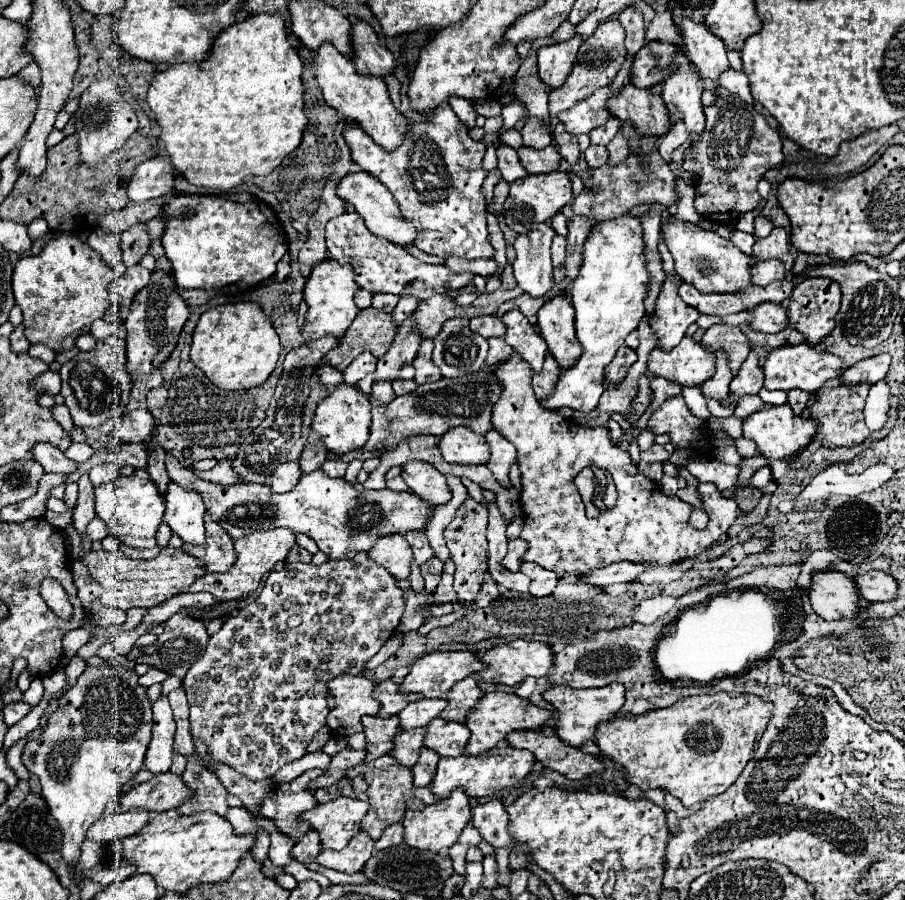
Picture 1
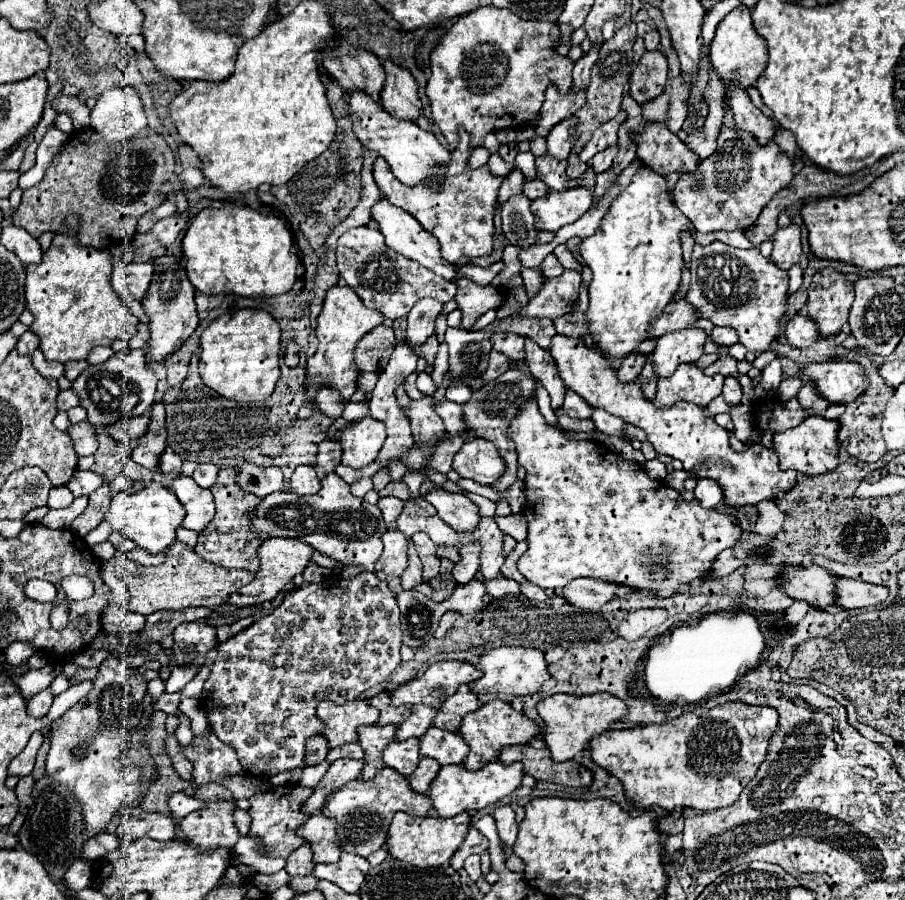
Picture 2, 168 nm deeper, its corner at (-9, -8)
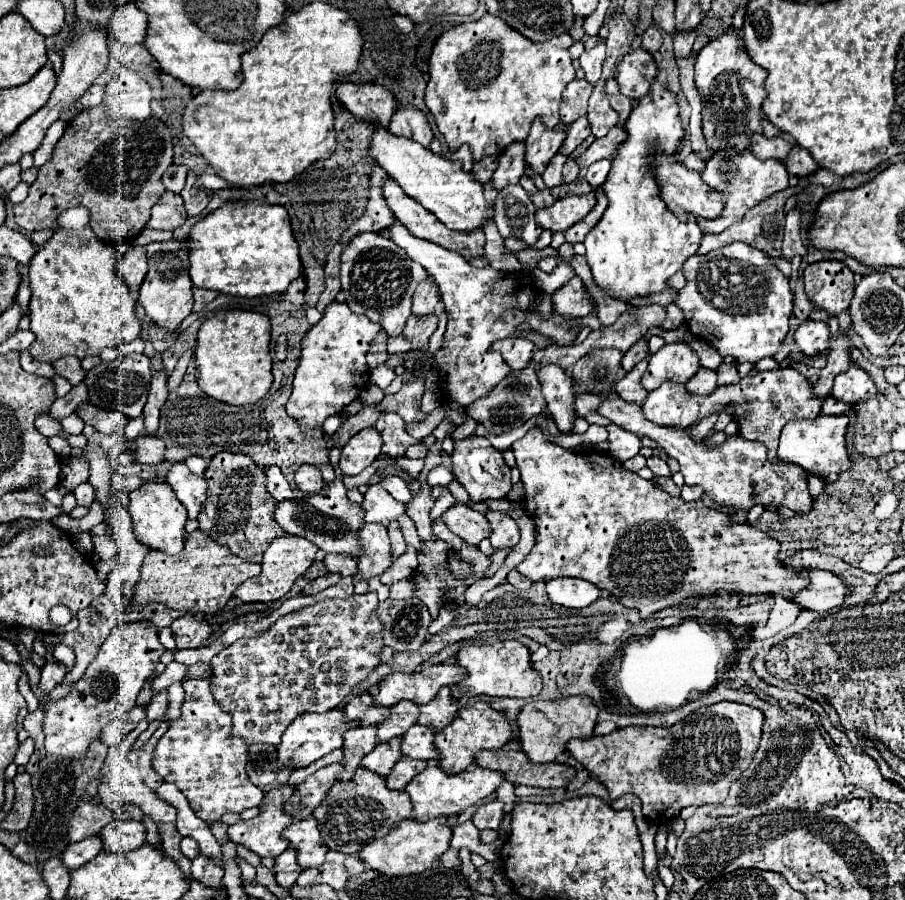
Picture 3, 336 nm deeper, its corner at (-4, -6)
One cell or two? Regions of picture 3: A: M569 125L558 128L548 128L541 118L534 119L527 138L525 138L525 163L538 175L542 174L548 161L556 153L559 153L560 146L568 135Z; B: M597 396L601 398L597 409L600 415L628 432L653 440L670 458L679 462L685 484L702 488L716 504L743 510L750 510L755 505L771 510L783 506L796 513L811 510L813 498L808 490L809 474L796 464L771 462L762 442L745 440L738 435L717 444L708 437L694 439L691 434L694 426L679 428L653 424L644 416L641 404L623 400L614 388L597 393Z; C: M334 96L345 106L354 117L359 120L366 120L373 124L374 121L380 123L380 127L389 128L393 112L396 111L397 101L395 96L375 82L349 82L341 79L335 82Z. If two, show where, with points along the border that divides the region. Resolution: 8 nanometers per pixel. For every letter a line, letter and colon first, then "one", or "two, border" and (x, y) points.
A: one
B: one
C: one

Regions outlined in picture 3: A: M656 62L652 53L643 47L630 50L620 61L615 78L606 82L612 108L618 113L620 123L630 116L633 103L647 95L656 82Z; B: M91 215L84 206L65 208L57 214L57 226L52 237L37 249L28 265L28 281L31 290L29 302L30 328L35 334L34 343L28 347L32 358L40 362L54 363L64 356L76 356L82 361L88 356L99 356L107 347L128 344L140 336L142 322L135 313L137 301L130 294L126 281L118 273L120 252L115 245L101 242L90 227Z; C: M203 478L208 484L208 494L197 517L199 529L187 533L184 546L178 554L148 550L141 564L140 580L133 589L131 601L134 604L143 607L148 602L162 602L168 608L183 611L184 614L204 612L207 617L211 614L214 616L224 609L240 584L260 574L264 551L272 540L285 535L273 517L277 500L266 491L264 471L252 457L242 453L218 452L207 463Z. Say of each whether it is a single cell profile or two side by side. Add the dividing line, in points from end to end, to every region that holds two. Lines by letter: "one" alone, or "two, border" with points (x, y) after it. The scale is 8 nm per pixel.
A: two, border (615, 78), (618, 89), (633, 102)
B: one
C: two, border (199, 528), (218, 545), (222, 545), (235, 555), (247, 561), (260, 563)

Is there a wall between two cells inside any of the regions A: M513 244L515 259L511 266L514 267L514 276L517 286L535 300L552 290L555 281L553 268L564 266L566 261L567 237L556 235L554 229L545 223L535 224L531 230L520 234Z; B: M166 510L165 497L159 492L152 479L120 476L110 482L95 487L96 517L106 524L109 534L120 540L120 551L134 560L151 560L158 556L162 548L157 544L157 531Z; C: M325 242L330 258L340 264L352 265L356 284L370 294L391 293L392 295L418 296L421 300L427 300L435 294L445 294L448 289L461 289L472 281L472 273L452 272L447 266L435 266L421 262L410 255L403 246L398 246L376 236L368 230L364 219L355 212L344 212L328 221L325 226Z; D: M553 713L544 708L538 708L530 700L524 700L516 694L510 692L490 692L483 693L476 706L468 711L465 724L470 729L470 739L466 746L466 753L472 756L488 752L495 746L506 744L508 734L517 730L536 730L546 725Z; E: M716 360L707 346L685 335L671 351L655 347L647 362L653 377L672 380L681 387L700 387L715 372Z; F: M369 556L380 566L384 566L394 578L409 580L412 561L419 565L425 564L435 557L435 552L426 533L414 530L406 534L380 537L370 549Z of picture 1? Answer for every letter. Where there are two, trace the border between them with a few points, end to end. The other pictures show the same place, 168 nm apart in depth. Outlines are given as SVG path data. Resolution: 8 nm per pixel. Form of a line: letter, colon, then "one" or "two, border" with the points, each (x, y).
A: two, border (556, 235), (550, 244), (550, 258), (553, 267)
B: two, border (121, 544), (124, 543), (138, 549), (150, 548), (157, 544)
C: one
D: one
E: one
F: two, border (402, 535), (411, 547), (414, 560)

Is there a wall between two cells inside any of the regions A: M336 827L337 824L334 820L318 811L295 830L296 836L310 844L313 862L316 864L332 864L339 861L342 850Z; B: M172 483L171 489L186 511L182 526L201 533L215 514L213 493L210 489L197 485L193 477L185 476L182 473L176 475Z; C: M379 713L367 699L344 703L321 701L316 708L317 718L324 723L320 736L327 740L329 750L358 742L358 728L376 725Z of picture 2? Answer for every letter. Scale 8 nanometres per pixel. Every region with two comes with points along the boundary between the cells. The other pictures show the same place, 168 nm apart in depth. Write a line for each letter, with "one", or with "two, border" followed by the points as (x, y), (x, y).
A: one
B: one
C: one

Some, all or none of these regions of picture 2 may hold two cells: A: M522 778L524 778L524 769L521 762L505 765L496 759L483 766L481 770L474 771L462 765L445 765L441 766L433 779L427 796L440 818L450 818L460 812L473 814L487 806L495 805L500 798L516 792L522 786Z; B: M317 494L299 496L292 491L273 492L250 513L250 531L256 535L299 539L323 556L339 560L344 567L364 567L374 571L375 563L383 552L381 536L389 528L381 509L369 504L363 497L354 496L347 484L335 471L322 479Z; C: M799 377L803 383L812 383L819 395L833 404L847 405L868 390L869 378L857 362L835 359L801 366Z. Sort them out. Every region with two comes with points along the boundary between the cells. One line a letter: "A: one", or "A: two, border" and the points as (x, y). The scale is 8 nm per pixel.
A: one
B: one
C: one

